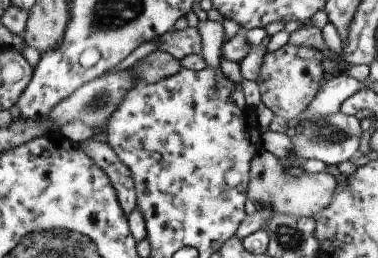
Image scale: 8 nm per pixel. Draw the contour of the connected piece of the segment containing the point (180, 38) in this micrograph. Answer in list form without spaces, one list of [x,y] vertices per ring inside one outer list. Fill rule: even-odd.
[[[188,26],[183,30],[172,30],[162,37],[154,37],[154,43],[158,43],[159,49],[171,53],[176,59],[183,60],[190,54],[200,54],[202,51],[202,39],[195,27]]]

